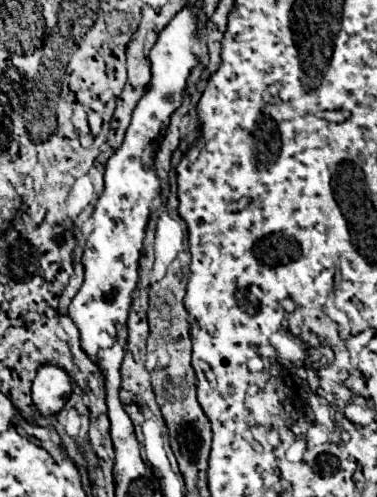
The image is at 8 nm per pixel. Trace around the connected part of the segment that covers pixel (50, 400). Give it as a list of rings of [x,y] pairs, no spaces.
[[[43,364],[37,370],[37,376],[33,380],[33,404],[43,416],[59,412],[69,400],[71,392],[73,382],[63,368],[55,364]]]

